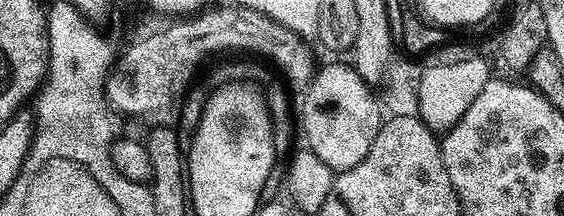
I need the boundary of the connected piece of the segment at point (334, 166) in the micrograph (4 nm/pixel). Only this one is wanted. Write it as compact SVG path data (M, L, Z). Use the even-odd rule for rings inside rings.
M351 64L346 65L324 65L315 70L314 76L307 82L306 88L303 90L303 100L299 102L300 108L300 125L304 128L304 137L307 148L311 149L314 155L318 155L318 159L322 159L322 163L326 163L326 167L330 167L333 171L343 171L354 168L356 164L361 163L370 151L370 143L374 143L374 139L378 135L382 124L382 105L374 94L373 86L365 82L356 68Z

